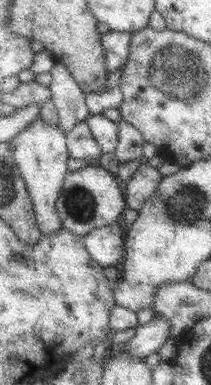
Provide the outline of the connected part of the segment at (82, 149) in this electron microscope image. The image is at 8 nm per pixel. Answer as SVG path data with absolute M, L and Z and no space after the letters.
M86 121L77 124L67 134L71 158L93 163L104 154L101 144L95 139L91 126Z

